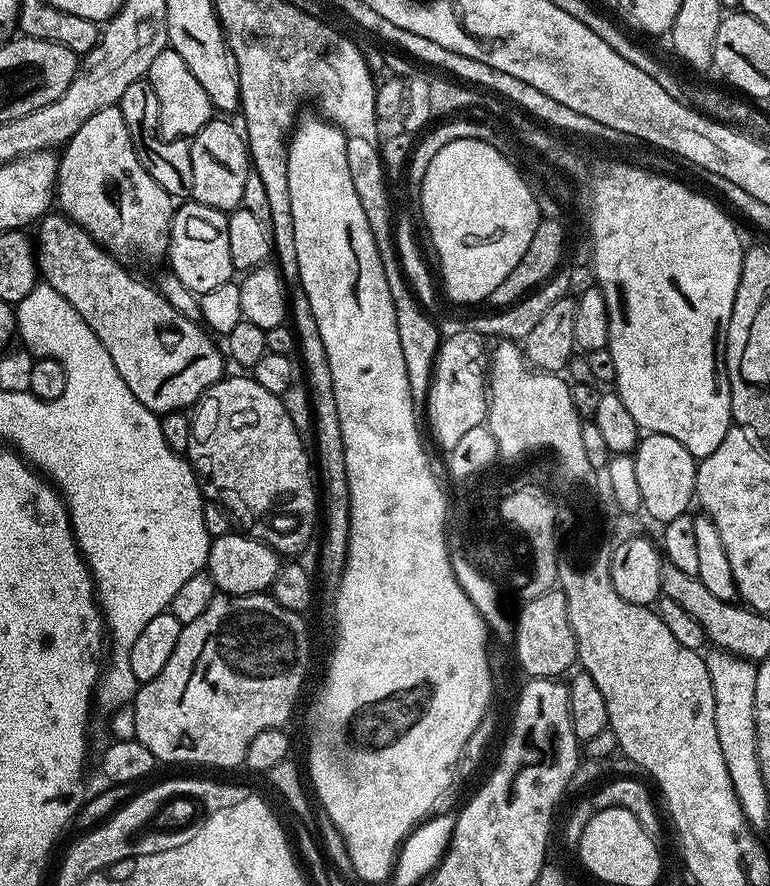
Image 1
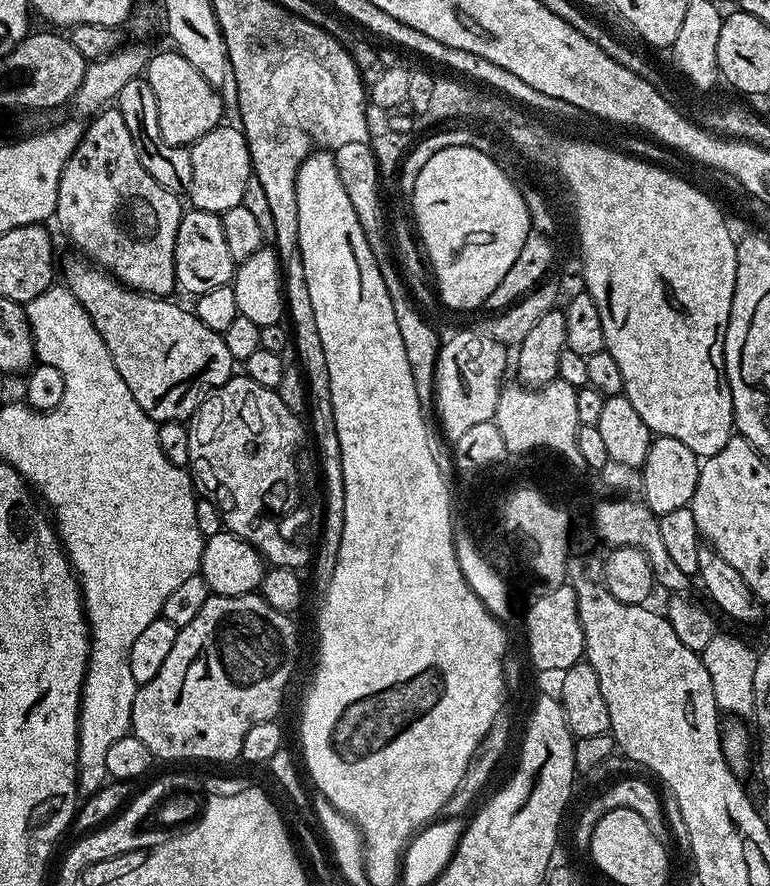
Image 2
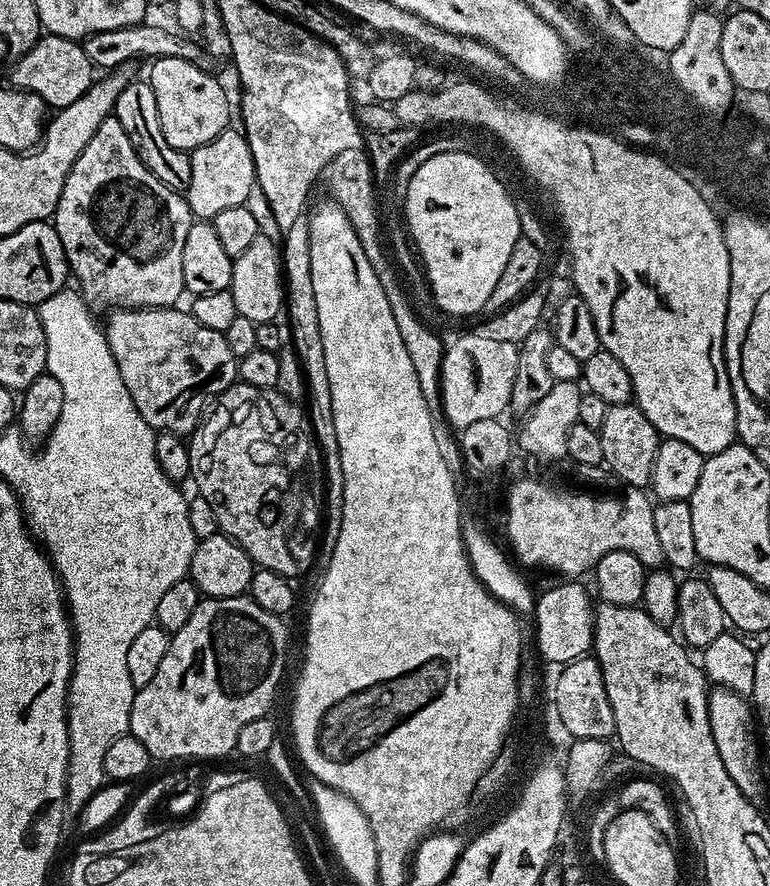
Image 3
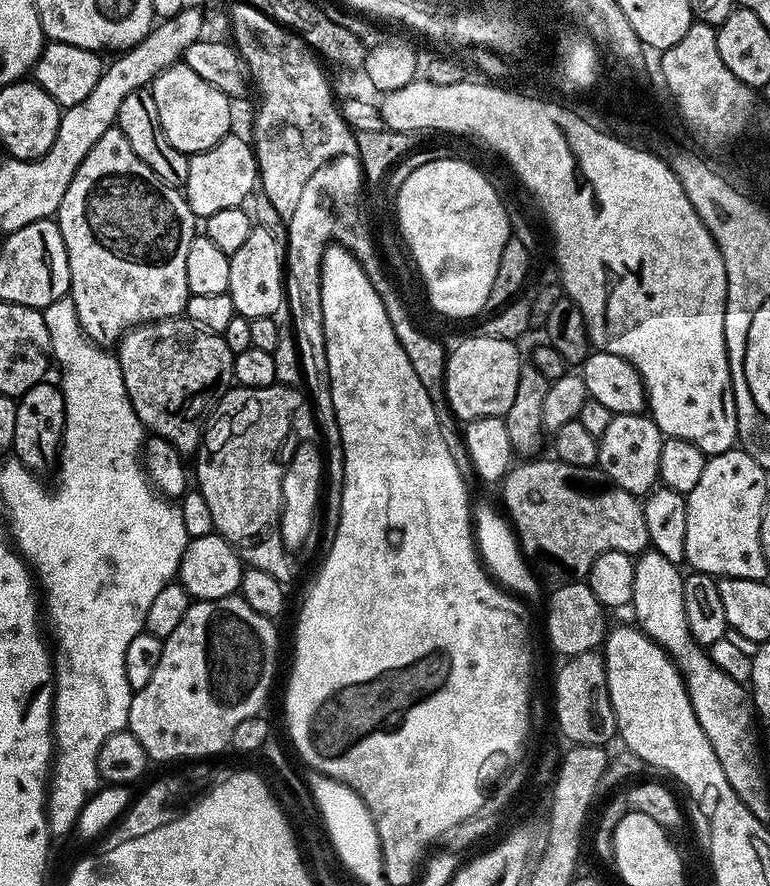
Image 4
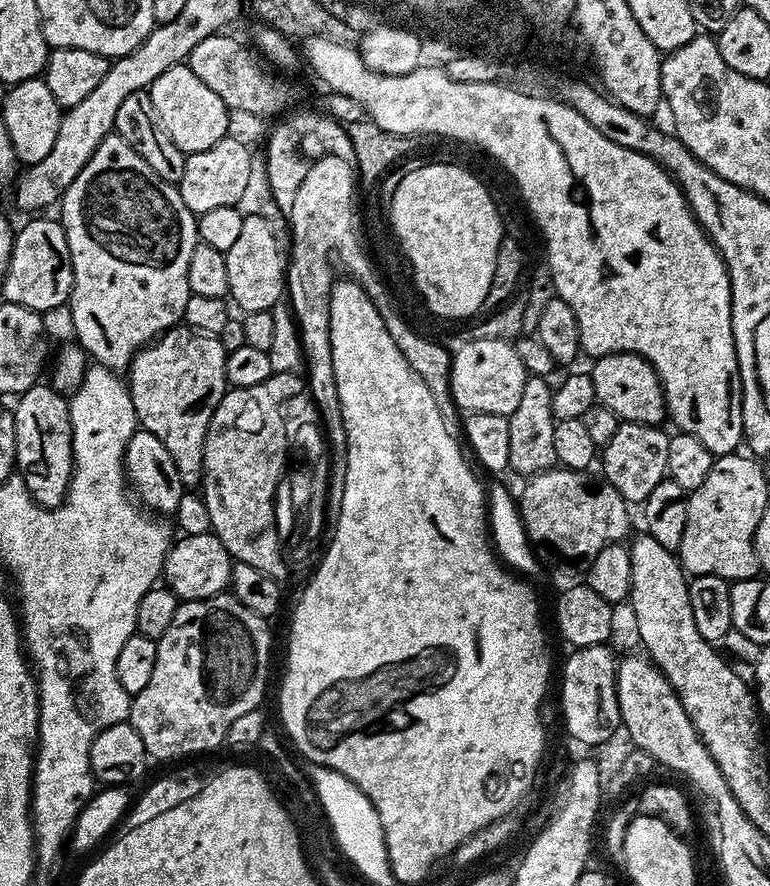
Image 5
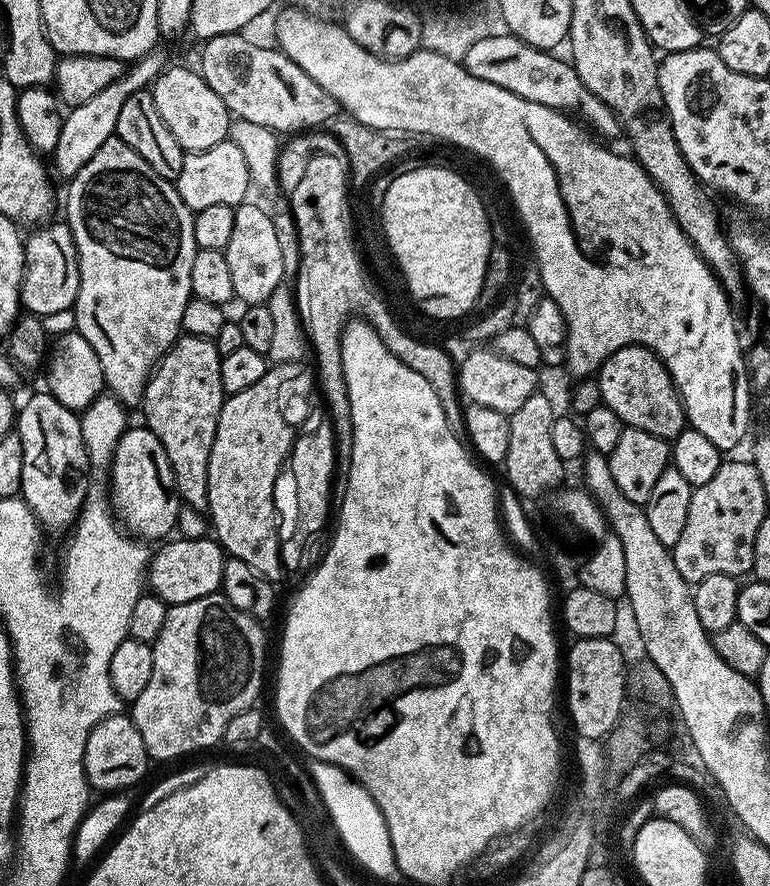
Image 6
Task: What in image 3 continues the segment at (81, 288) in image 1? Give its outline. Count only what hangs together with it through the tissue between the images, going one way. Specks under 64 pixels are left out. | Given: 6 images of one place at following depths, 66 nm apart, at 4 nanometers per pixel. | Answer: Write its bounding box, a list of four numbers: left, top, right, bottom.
[106,306,238,438]

